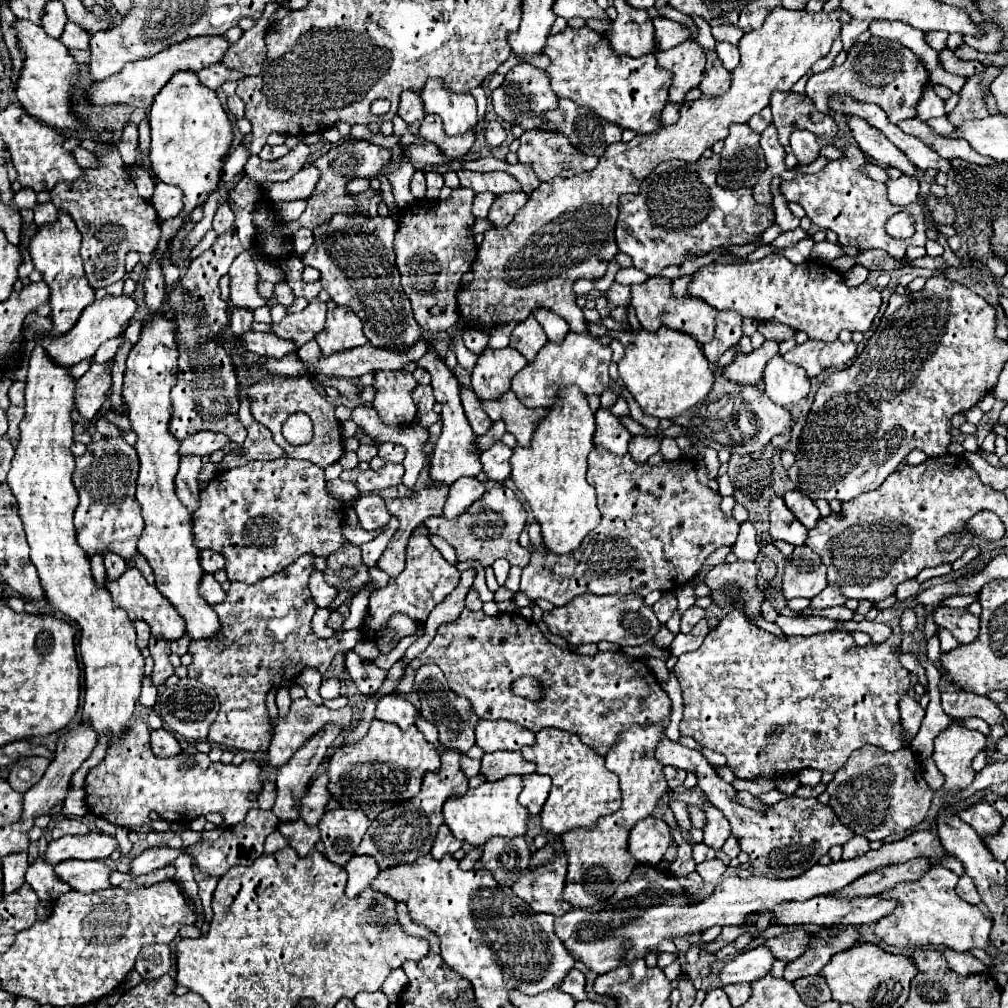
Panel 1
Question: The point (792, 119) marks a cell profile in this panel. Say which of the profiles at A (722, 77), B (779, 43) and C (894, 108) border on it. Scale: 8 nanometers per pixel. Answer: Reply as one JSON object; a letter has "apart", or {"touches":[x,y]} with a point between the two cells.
{"A":"apart","B":{"touches":[776,91]},"C":{"touches":[815,105]}}

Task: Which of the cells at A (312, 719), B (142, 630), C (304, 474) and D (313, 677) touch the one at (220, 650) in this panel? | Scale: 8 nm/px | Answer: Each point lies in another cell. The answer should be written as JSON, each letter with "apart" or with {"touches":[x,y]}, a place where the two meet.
{"A":{"touches":[270,740]},"B":"apart","C":{"touches":[273,574]},"D":{"touches":[309,667]}}

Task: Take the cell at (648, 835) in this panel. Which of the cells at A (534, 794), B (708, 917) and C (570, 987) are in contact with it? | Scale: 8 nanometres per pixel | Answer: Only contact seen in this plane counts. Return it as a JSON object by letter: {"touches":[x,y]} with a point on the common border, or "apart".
{"A":"apart","B":{"touches":[647,864]},"C":"apart"}

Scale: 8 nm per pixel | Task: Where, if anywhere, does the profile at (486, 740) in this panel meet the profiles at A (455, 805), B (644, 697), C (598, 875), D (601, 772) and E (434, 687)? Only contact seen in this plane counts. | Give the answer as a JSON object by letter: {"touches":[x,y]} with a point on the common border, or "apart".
{"A":"apart","B":{"touches":[511,721]},"C":"apart","D":{"touches":[531,745]},"E":{"touches":[474,730]}}

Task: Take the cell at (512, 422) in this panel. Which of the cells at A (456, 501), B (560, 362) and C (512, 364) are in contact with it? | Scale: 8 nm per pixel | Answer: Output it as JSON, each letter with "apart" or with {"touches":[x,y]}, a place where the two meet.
{"A":"apart","B":{"touches":[524,403]},"C":{"touches":[496,397]}}

